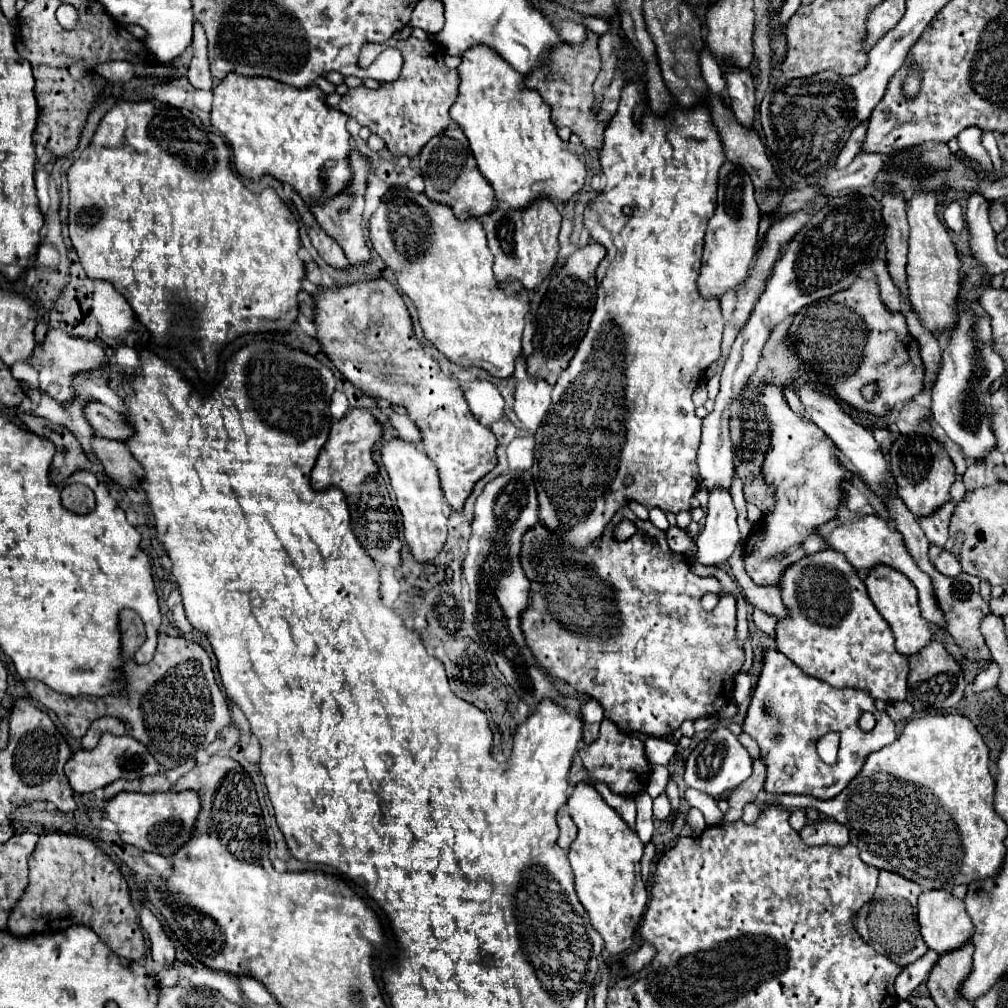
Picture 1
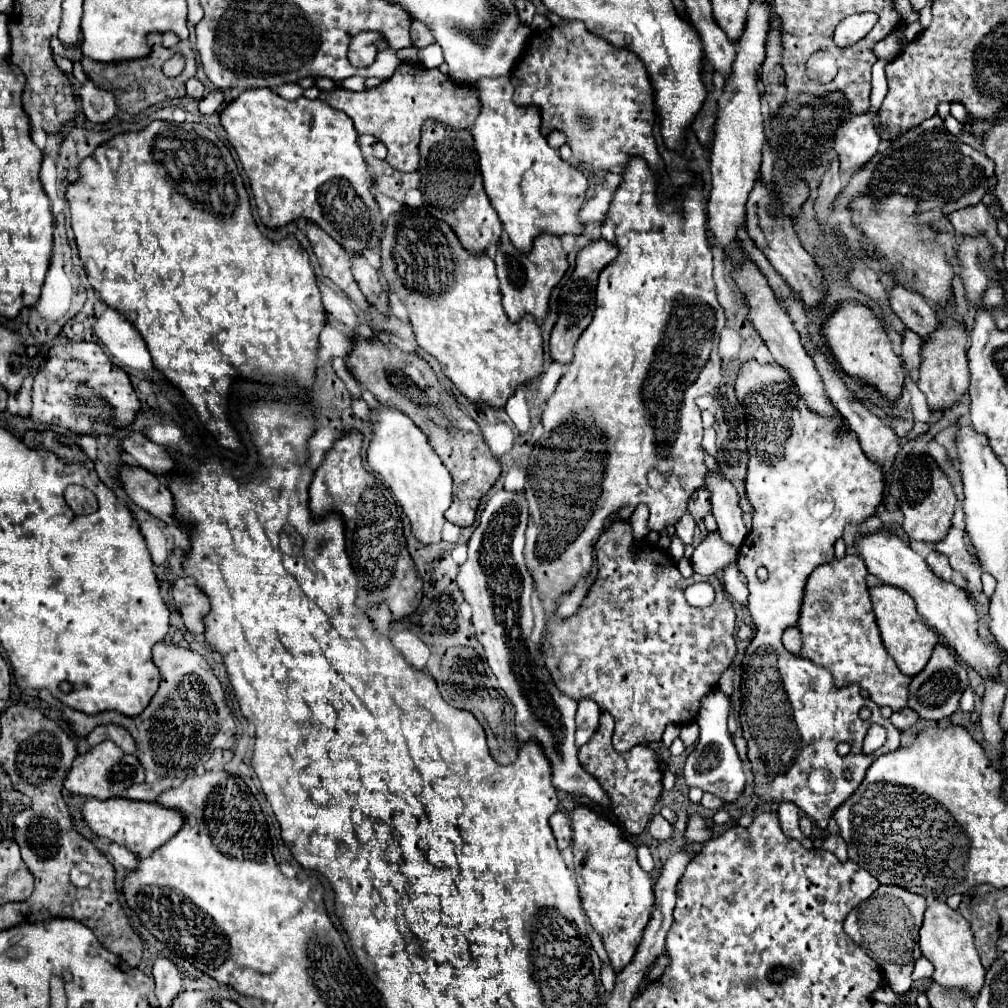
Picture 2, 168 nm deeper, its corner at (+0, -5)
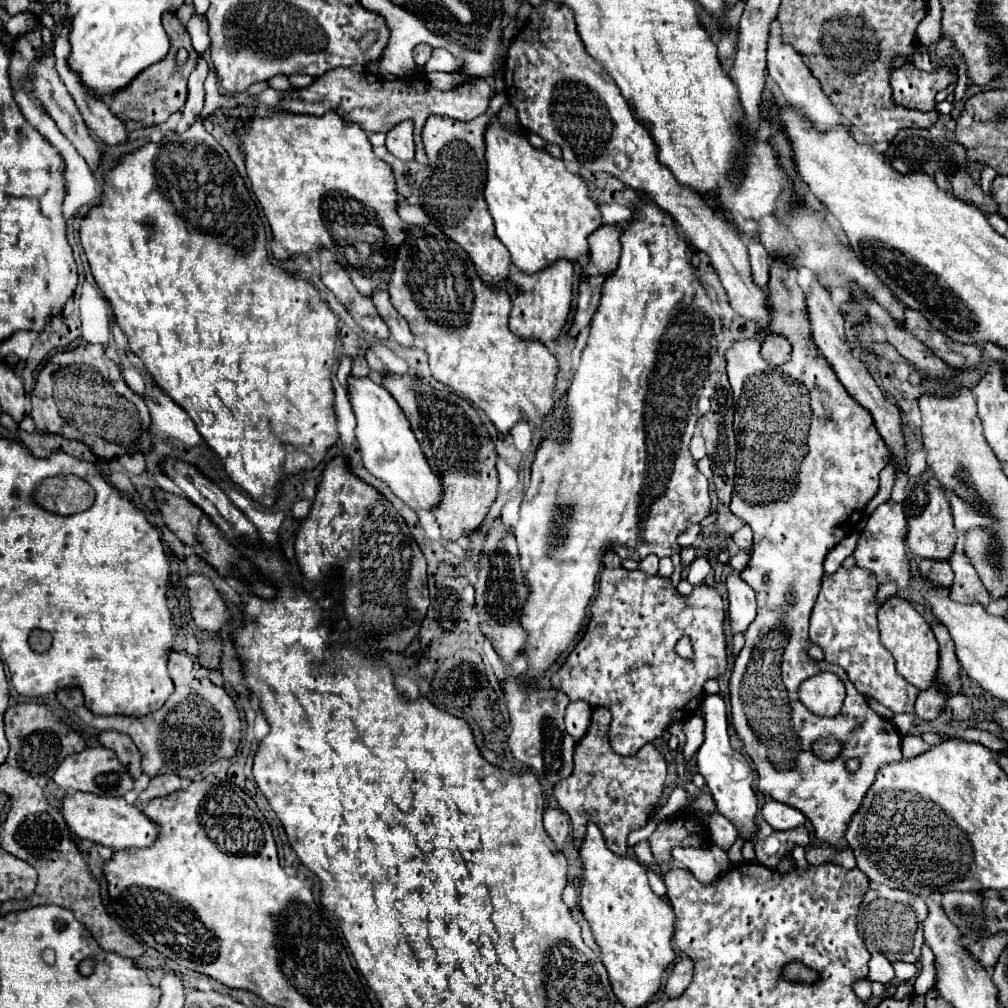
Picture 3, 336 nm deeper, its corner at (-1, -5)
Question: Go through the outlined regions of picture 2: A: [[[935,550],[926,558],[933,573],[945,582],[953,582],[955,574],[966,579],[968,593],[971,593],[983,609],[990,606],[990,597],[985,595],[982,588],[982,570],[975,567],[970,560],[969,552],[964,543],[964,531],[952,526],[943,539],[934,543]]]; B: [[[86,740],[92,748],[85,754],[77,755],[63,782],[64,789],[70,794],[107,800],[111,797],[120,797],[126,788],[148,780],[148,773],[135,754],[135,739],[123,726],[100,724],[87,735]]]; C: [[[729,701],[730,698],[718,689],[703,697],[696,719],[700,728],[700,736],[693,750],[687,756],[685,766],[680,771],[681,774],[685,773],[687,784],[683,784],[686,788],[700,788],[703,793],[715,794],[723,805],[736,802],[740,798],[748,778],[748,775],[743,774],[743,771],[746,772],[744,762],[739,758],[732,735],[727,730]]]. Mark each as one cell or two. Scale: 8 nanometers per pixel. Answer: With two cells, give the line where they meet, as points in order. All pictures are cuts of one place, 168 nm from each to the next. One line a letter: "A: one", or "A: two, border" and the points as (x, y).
A: two, border (934, 550), (939, 551), (946, 557), (955, 573)
B: two, border (92, 747), (105, 739), (111, 739), (124, 751), (134, 754)
C: one

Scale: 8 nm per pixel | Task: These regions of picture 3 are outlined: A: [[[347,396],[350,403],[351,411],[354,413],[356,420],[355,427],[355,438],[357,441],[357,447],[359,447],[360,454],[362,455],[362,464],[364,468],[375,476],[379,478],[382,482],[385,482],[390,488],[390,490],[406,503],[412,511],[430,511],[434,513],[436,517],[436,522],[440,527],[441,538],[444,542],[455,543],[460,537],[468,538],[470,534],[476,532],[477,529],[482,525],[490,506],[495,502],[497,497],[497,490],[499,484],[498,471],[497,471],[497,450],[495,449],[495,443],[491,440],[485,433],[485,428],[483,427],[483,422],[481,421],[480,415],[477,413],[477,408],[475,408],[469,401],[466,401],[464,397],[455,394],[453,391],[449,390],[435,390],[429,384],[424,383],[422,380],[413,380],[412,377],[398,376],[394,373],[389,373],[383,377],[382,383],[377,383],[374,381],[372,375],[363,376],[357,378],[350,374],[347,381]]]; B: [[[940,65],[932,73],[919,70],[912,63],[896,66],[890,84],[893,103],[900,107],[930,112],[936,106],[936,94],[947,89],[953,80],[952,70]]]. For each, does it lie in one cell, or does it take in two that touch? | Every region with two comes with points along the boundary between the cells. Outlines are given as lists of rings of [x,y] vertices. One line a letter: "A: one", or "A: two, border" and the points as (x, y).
A: two, border (382, 383), (409, 421), (430, 469), (442, 485), (442, 494), (433, 511)
B: one

